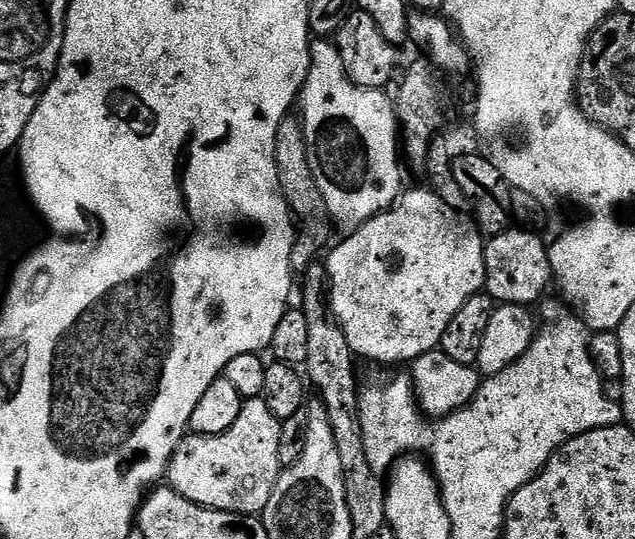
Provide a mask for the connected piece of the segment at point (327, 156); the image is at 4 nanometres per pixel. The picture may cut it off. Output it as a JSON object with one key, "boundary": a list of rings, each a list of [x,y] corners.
{"boundary":[[[321,38],[312,45],[311,51],[313,57],[307,82],[299,97],[299,119],[305,135],[307,162],[310,163],[311,173],[325,200],[330,217],[353,220],[361,215],[360,219],[366,221],[387,211],[403,191],[403,160],[399,155],[399,123],[394,112],[394,103],[386,98],[384,91],[359,88],[350,82],[336,43]]]}

